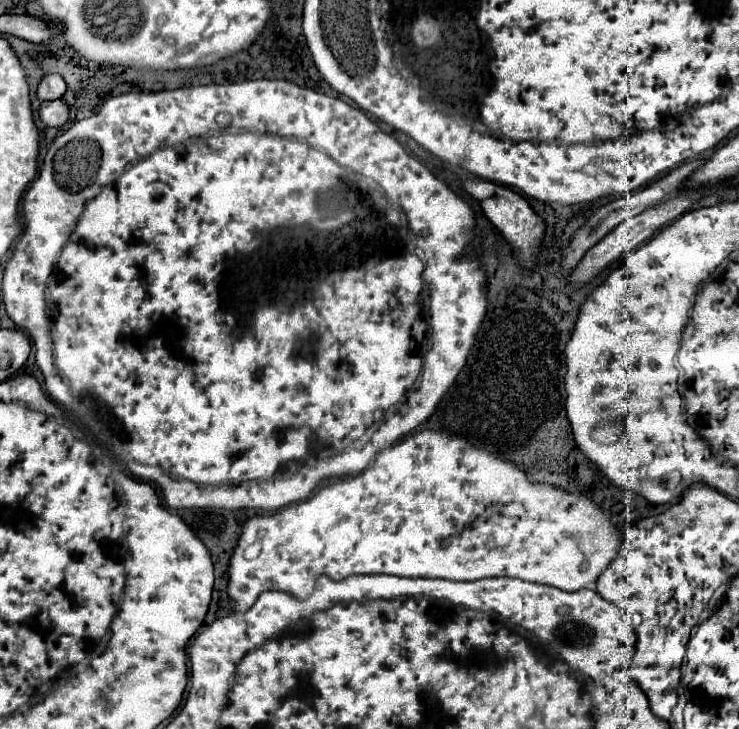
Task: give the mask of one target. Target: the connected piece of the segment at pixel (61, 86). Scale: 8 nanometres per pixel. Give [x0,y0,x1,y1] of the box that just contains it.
[37,73,65,101]

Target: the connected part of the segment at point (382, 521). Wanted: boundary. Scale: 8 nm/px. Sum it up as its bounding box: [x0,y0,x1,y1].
[227,429,621,613]

